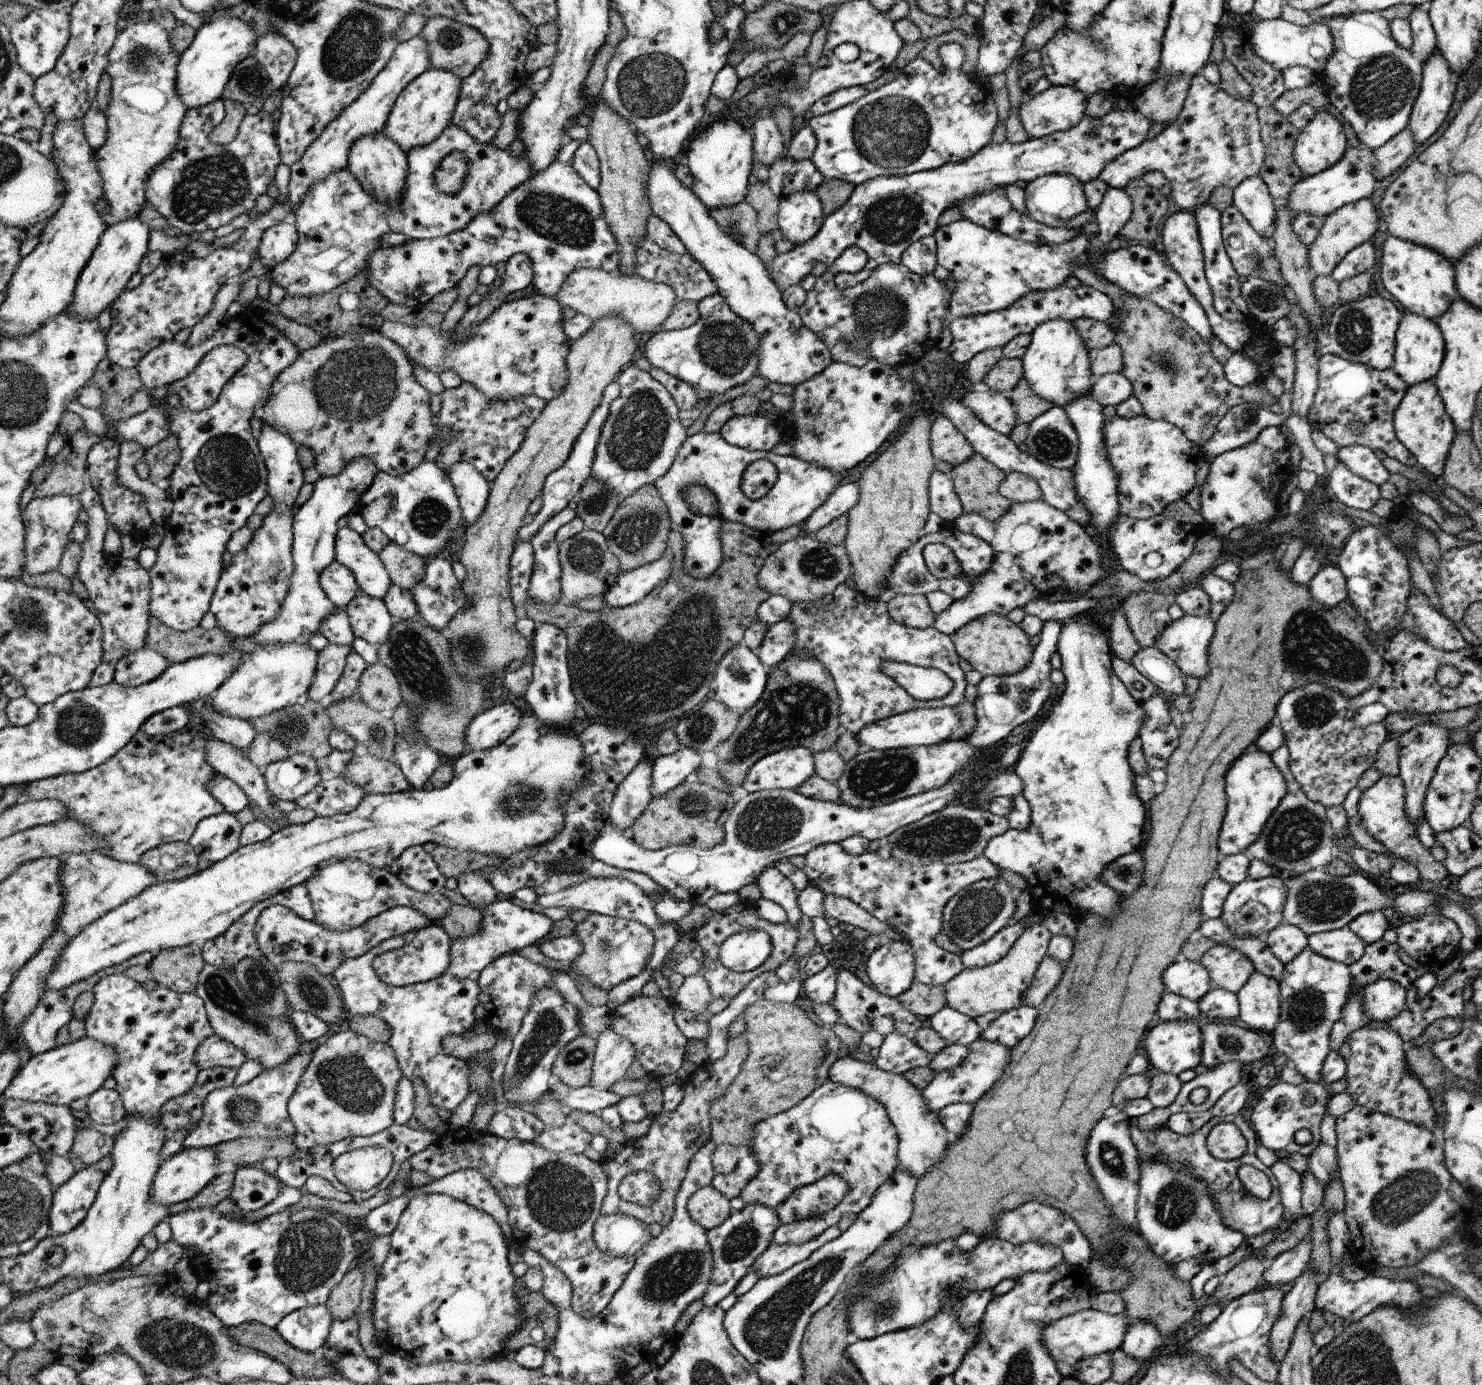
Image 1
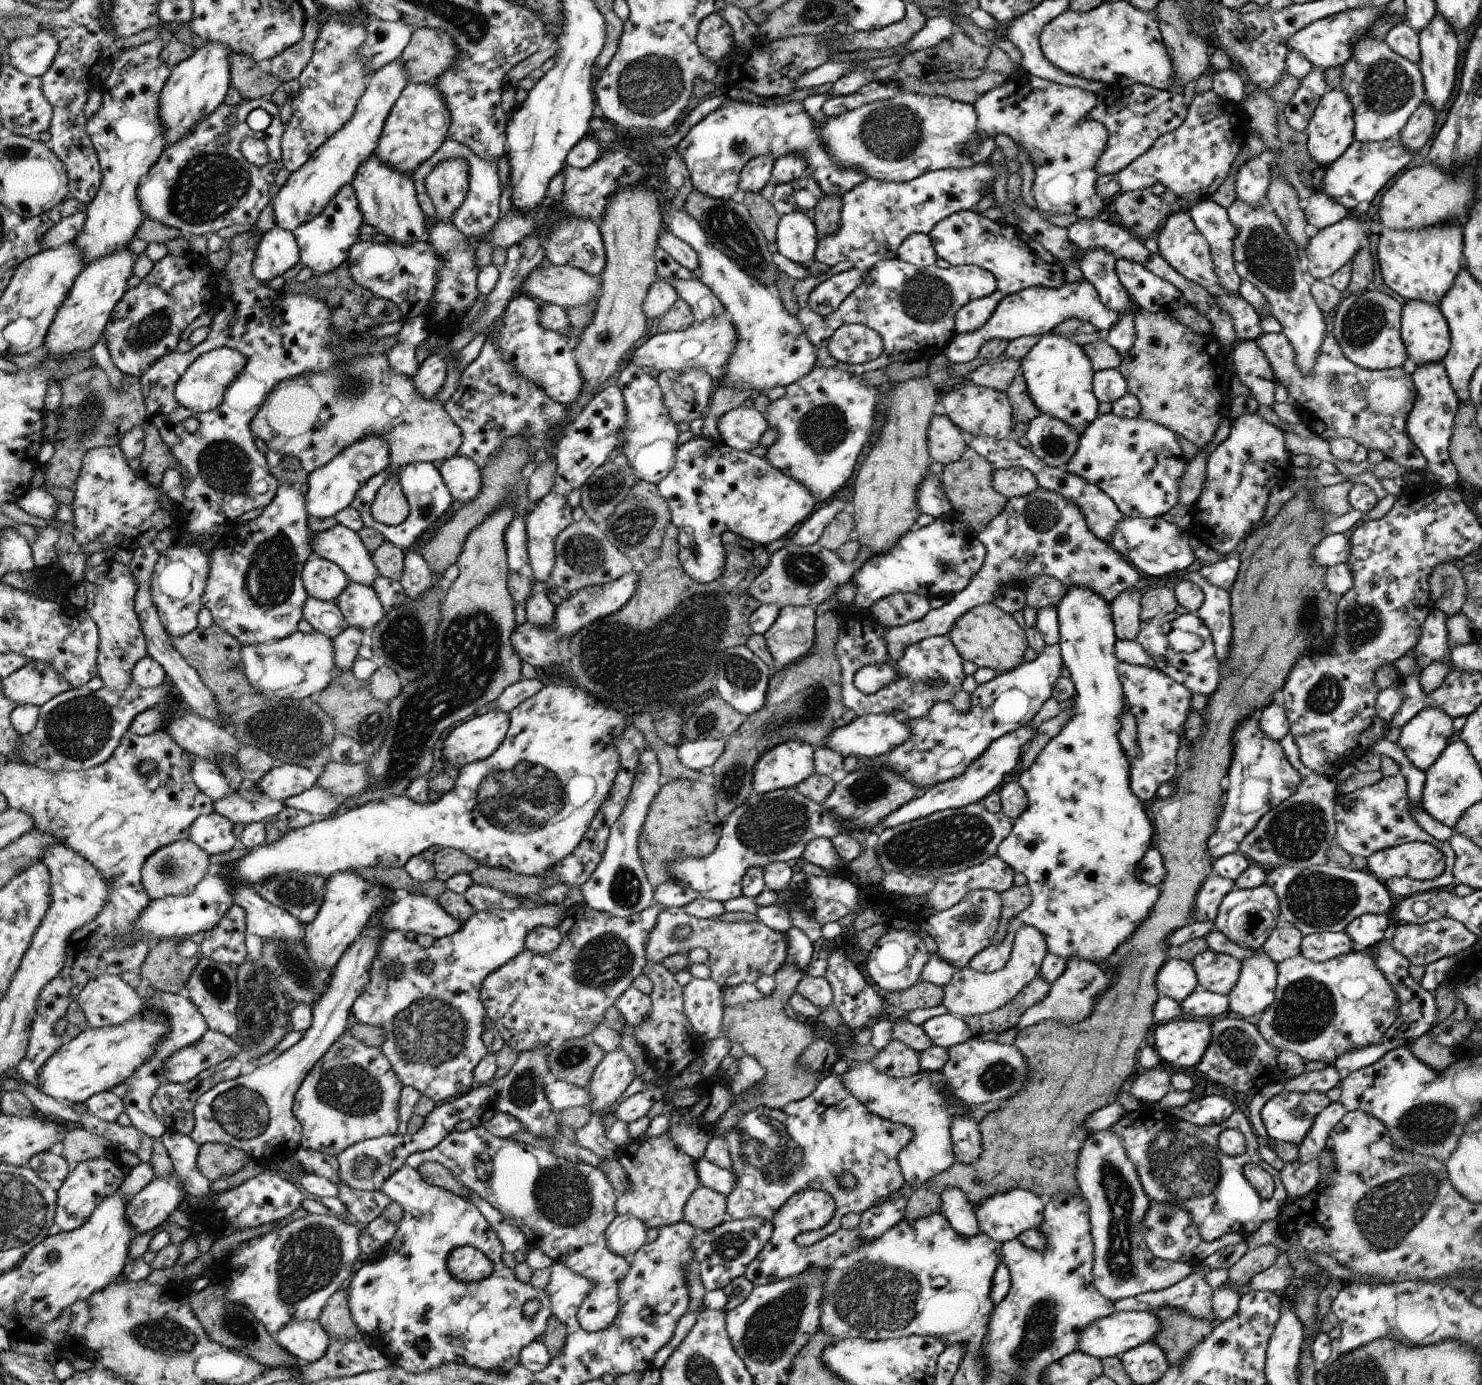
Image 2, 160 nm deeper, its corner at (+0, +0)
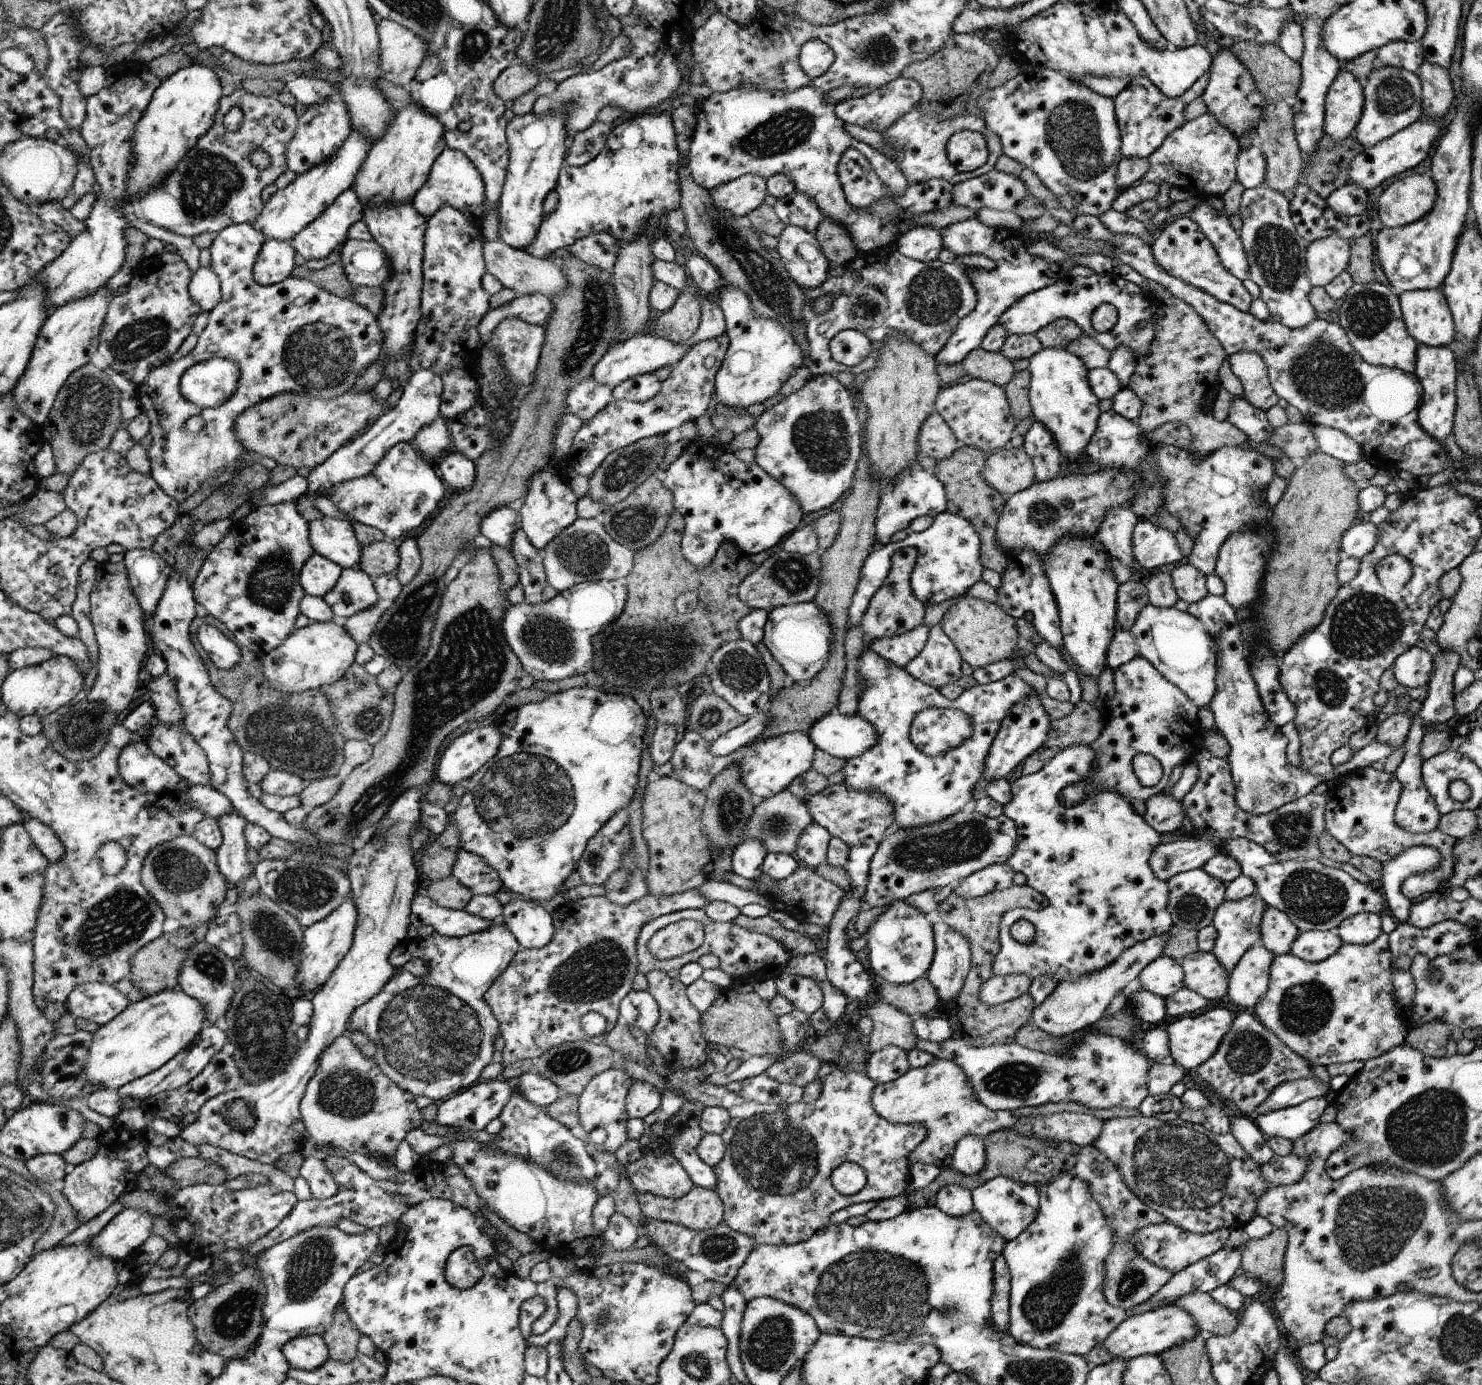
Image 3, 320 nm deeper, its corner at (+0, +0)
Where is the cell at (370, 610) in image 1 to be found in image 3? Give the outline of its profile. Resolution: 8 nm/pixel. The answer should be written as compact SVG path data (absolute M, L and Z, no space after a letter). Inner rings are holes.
M353 568L344 570L337 586L323 598L338 620L368 610L379 600L374 579L361 569Z

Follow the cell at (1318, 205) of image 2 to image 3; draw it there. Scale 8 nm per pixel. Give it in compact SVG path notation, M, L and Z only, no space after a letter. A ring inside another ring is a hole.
M1344 184L1327 197L1326 204L1340 216L1352 217L1367 212L1368 193L1356 184Z

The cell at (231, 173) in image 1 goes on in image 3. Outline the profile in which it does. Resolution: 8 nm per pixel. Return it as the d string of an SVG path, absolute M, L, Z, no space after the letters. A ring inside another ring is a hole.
M239 85L230 96L224 96L216 123L201 137L197 147L166 176L166 180L146 188L137 199L129 200L136 218L190 239L206 232L220 233L233 225L253 225L265 210L260 192L276 183L278 176L289 170L285 153L288 144L297 135L297 125L294 107L284 106L276 96L257 96L245 92ZM232 106L238 106L244 114L244 120L236 132L228 132L222 124ZM256 148L262 148L272 160L266 170L258 170L250 162L250 152Z

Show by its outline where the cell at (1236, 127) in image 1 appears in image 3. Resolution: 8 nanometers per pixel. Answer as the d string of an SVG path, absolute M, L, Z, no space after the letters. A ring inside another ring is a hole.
M1204 112L1202 116L1186 121L1186 124L1166 136L1158 150L1147 157L1150 170L1139 182L1150 182L1156 186L1168 183L1171 188L1183 189L1204 199L1222 197L1232 182L1236 181L1235 164L1238 154L1237 137L1219 124L1210 112Z

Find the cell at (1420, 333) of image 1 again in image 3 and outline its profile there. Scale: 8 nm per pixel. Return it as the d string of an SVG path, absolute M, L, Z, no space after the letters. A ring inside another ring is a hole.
M1442 289L1399 292L1399 304L1406 330L1418 345L1450 346L1455 323Z

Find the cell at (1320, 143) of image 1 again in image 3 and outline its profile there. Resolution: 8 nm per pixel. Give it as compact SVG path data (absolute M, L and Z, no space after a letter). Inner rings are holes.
M1343 68L1332 82L1324 104L1324 134L1334 144L1352 137L1364 108L1363 86L1352 72Z

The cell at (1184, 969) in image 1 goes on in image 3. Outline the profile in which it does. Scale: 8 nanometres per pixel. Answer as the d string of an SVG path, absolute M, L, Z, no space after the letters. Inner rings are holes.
M1165 955L1150 962L1150 965L1138 976L1142 989L1164 999L1170 998L1185 986L1184 978L1184 968L1181 964Z

